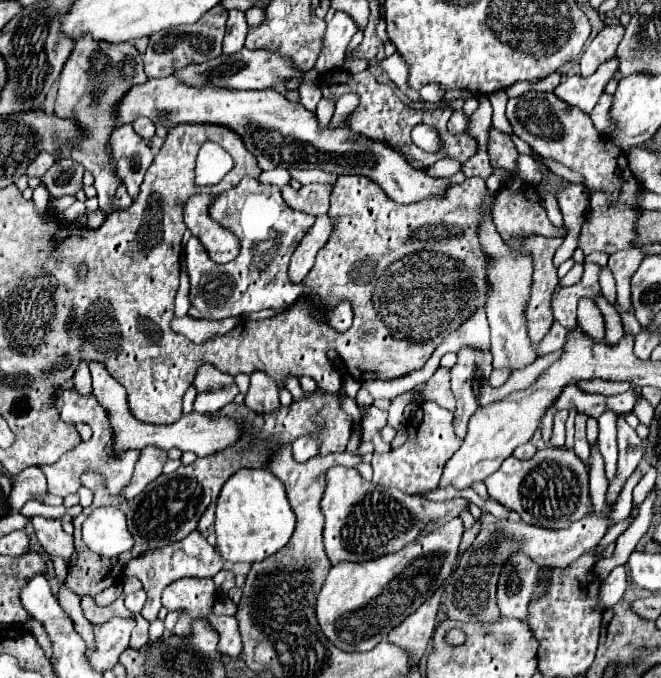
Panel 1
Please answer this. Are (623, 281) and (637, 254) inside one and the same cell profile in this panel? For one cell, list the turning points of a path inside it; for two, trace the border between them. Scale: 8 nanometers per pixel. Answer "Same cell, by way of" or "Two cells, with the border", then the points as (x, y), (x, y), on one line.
Same cell, by way of (628, 269)

